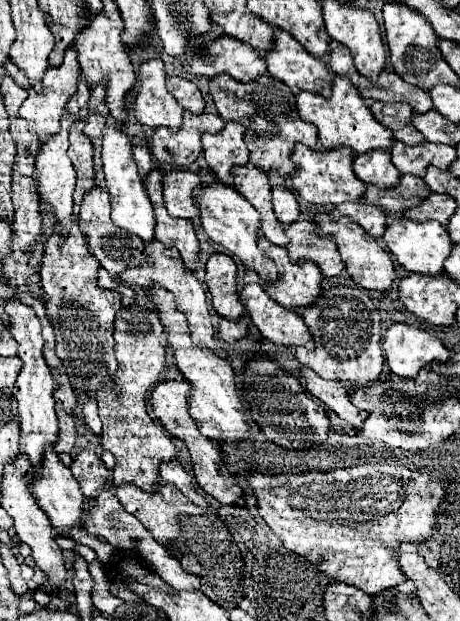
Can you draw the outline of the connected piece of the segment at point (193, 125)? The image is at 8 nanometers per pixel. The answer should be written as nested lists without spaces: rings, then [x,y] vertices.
[[[184,111],[184,123],[178,131],[166,127],[154,129],[154,135],[150,139],[150,149],[156,159],[186,169],[190,167],[190,163],[196,161],[198,153],[202,151],[200,145],[202,133],[206,131],[216,133],[222,127],[224,121],[218,115],[208,115],[208,113],[194,115],[190,111]]]

